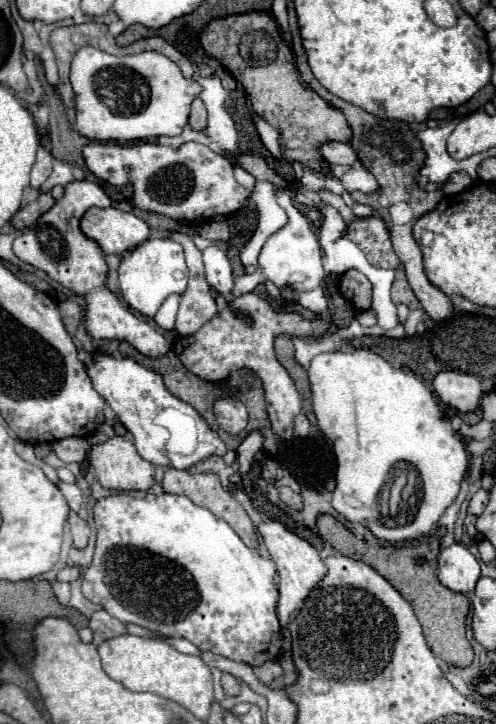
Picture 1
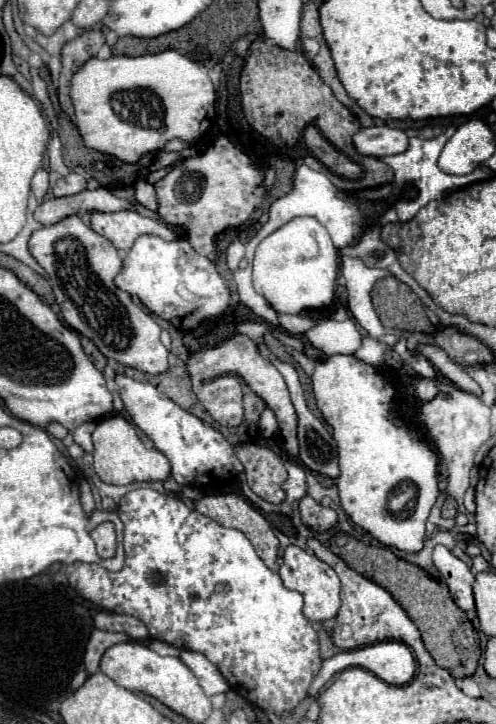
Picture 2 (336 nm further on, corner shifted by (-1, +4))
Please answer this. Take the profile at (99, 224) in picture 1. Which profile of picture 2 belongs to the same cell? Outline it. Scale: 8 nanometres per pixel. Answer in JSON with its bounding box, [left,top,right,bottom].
[92,210,174,250]

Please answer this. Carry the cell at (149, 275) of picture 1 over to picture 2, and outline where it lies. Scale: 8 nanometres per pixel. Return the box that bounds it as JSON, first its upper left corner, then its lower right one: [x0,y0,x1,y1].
[116,236,230,330]

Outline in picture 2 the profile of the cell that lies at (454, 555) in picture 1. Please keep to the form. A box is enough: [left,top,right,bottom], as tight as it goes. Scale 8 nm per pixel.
[432,546,474,610]

